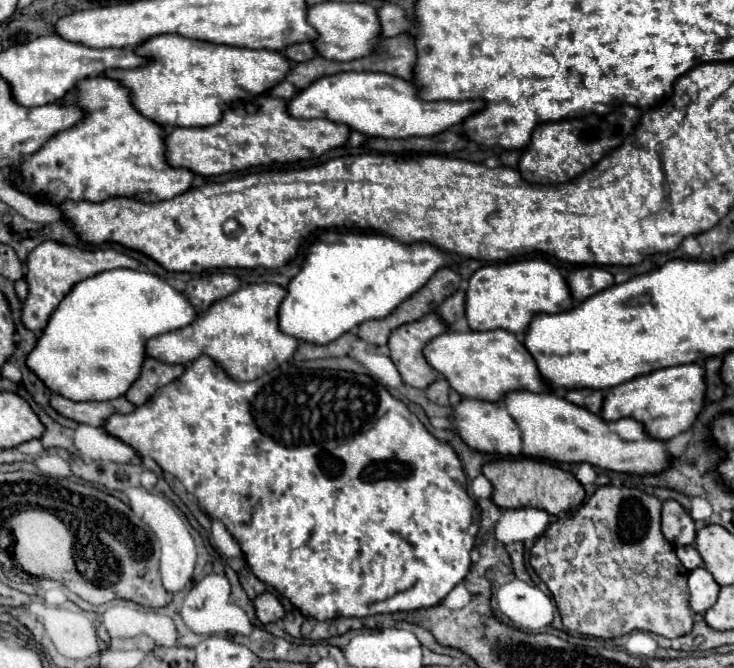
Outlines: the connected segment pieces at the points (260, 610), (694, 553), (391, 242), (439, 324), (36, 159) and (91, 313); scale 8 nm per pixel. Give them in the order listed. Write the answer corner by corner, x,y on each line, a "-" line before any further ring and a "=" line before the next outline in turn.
262,593
260,597
254,599
254,605
256,605
256,617
264,625
272,623
272,621
278,621
278,619
284,617
284,607
278,601
278,597
272,595
272,593
=
694,545
678,547
678,549
676,549
676,555
678,555
678,559
682,561
682,565
684,565
688,571
692,571
692,569
696,569
696,567
702,565
702,557
700,557
700,553
698,553
698,549
696,549
=
324,231
308,249
306,261
300,273
290,281
288,295
280,305
280,329
300,341
326,345
340,335
356,329
360,323
370,319
384,319
402,301
420,291
428,279
442,267
446,267
446,251
440,247
420,241
420,243
400,243
388,235
380,233
346,233
346,231
=
438,313
426,315
416,323
406,323
404,327
392,331
388,341
390,359
398,367
406,385
426,389
430,383
436,381
438,371
428,365
422,351
428,341
446,331
448,325
440,319
=
104,75
100,79
88,79
88,83
80,87
80,95
76,95
76,99
62,99
62,101
64,103
76,101
86,111
86,115
78,125
58,133
30,159
20,163
18,167
20,179
14,181
14,187
18,191
28,193
30,197
44,193
50,197
58,195
60,199
72,199
72,201
104,201
114,195
126,195
152,203
152,201
172,199
176,195
186,193
192,187
194,173
182,167
180,169
170,167
166,161
166,129
136,111
130,99
130,89
124,87
120,81
=
112,269
80,281
62,299
42,337
28,355
28,367
58,395
72,401
122,397
138,379
150,337
190,325
198,317
192,303
158,275

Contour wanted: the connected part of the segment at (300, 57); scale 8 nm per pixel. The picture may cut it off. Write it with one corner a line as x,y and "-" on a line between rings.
298,43
298,45
290,45
284,55
292,61
292,63
302,63
308,59
314,59
318,55
316,47
312,43

